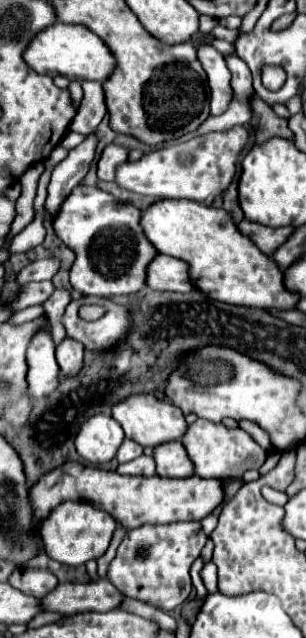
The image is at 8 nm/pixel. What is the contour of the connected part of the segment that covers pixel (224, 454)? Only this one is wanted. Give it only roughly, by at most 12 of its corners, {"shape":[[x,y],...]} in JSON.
{"shape":[[197,419],[183,445],[205,479],[241,479],[267,451],[239,427]]}

